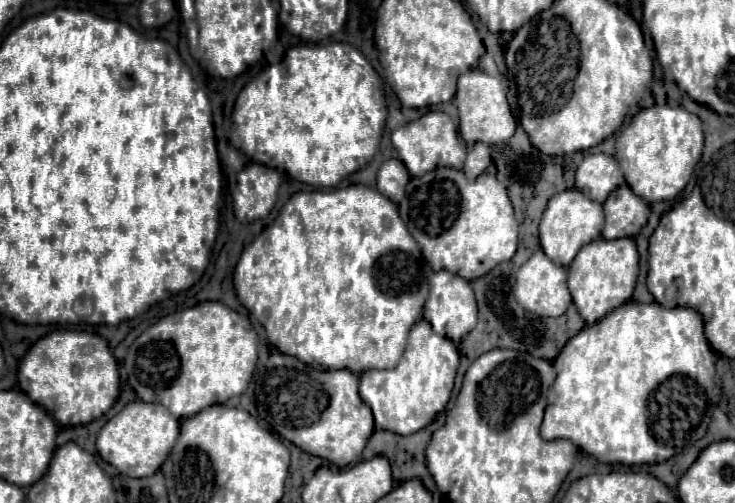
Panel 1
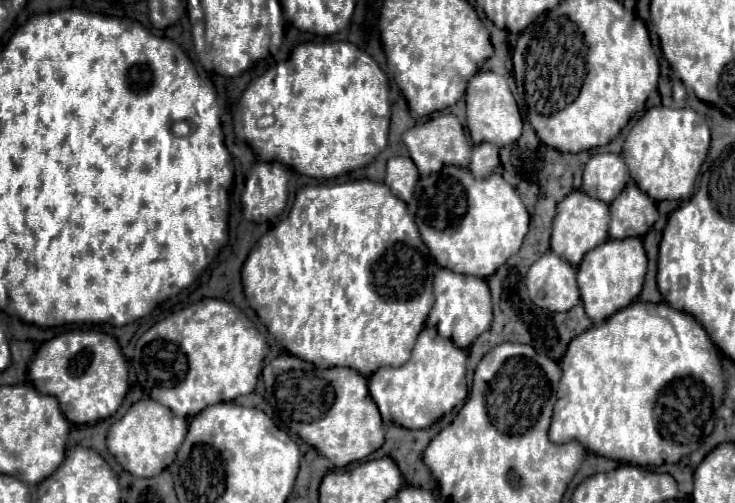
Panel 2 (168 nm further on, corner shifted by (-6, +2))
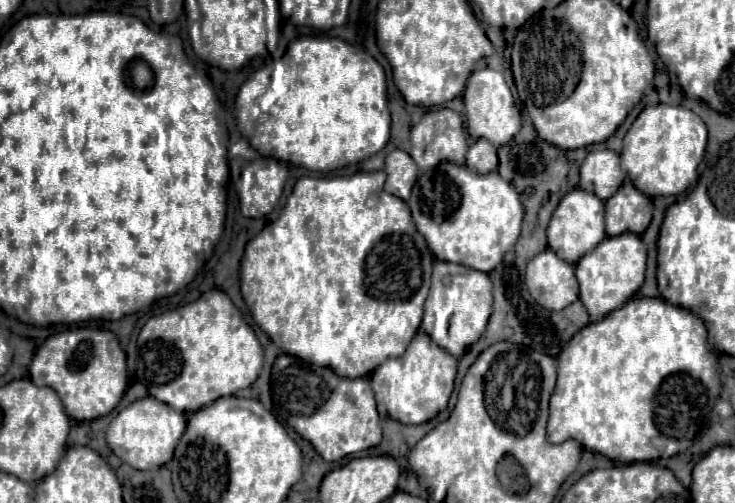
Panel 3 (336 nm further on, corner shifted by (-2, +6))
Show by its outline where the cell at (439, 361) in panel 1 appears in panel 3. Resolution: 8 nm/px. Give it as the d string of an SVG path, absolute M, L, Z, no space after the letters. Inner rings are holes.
M420 331L412 339L412 343L408 345L402 357L388 359L370 377L379 415L396 419L406 425L418 425L430 421L448 407L450 395L454 391L456 369L458 369L458 359L440 345L436 345L428 337L428 333Z

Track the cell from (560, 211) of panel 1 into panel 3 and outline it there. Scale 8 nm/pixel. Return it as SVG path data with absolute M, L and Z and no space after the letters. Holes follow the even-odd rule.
M572 189L556 207L548 225L548 247L568 263L578 263L582 255L592 251L596 243L606 237L604 233L604 201L584 189Z

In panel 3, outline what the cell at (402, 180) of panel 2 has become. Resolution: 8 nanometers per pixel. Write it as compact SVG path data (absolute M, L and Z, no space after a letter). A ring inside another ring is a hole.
M394 149L386 155L386 185L384 189L404 201L408 201L408 195L412 191L412 185L418 177L418 167L412 163L412 157L406 151Z

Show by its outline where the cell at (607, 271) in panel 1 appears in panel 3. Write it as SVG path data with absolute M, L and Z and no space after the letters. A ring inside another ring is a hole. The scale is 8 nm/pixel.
M622 233L606 237L576 263L576 279L580 283L580 301L584 303L590 321L600 321L610 311L622 307L630 297L636 295L644 281L646 271L646 245L634 233Z

